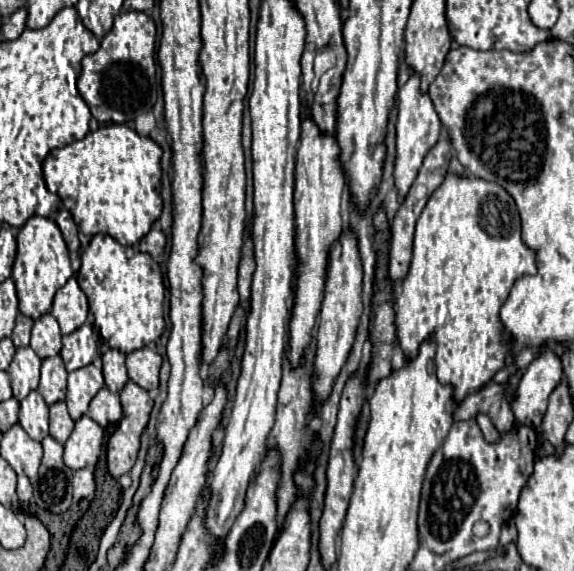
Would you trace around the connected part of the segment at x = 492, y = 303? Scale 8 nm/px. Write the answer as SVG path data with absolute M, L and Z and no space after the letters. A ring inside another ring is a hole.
M448 174L446 180L442 182L442 186L430 196L426 208L422 210L422 214L420 214L420 218L416 222L414 256L412 256L408 274L402 278L402 284L400 284L402 290L396 296L396 330L398 330L400 348L402 348L404 356L406 356L406 360L414 360L416 358L422 342L436 338L436 374L438 374L438 380L442 384L452 386L452 390L454 390L452 392L452 400L462 402L468 394L480 392L482 386L486 386L494 378L494 374L504 366L506 356L510 352L510 338L506 338L506 334L504 334L504 328L502 328L500 318L498 318L498 310L506 302L514 282L518 278L522 278L522 276L532 276L532 274L536 274L534 252L520 238L520 216L518 216L518 210L516 210L516 204L512 200L512 196L502 186L498 186L494 182L486 182L486 180L480 180L480 178L458 178L454 174Z

